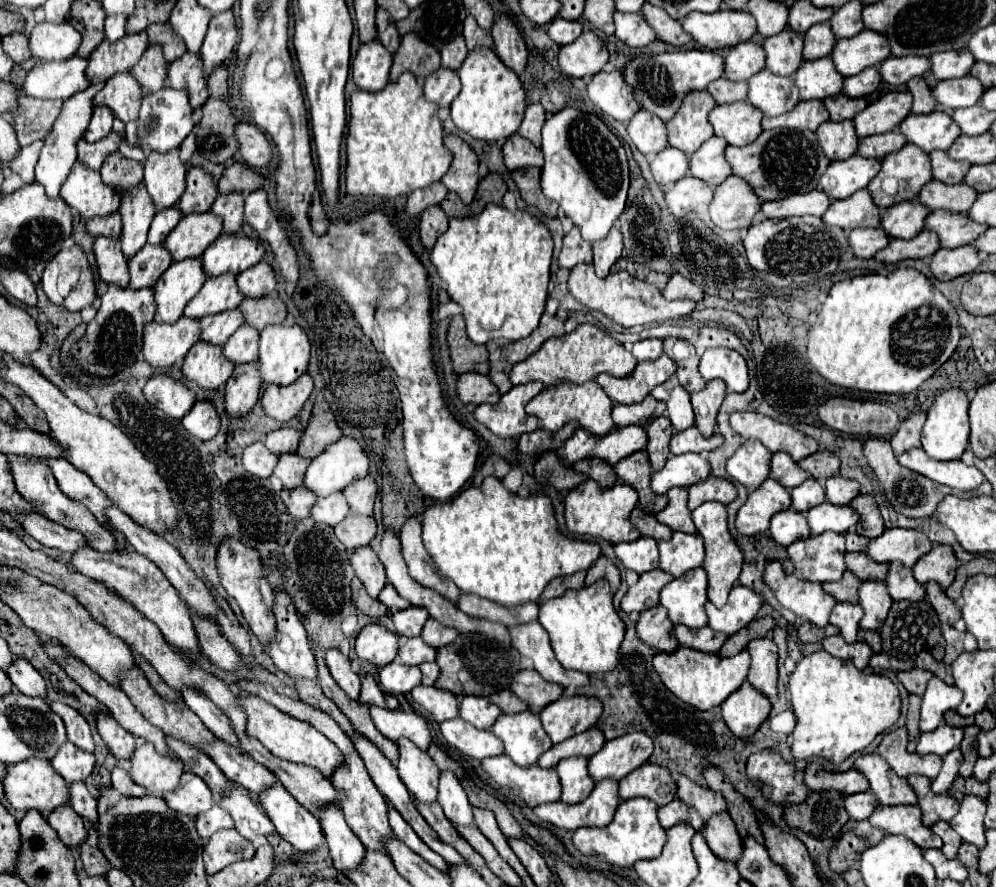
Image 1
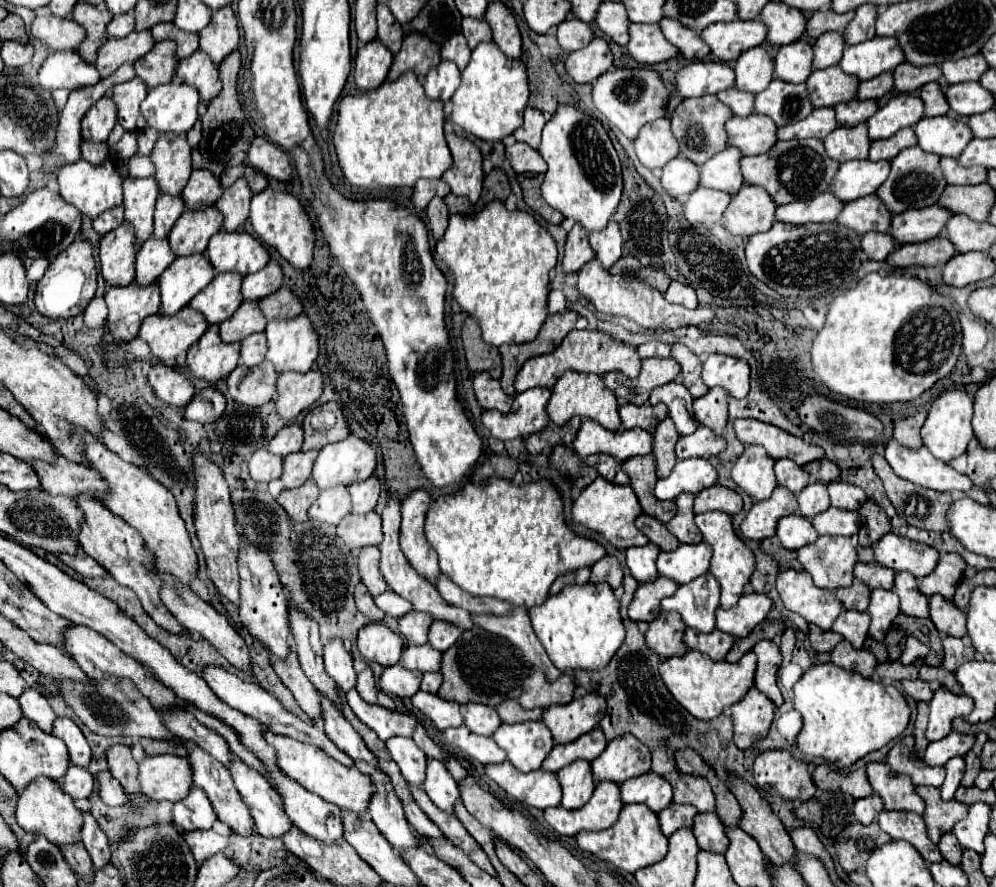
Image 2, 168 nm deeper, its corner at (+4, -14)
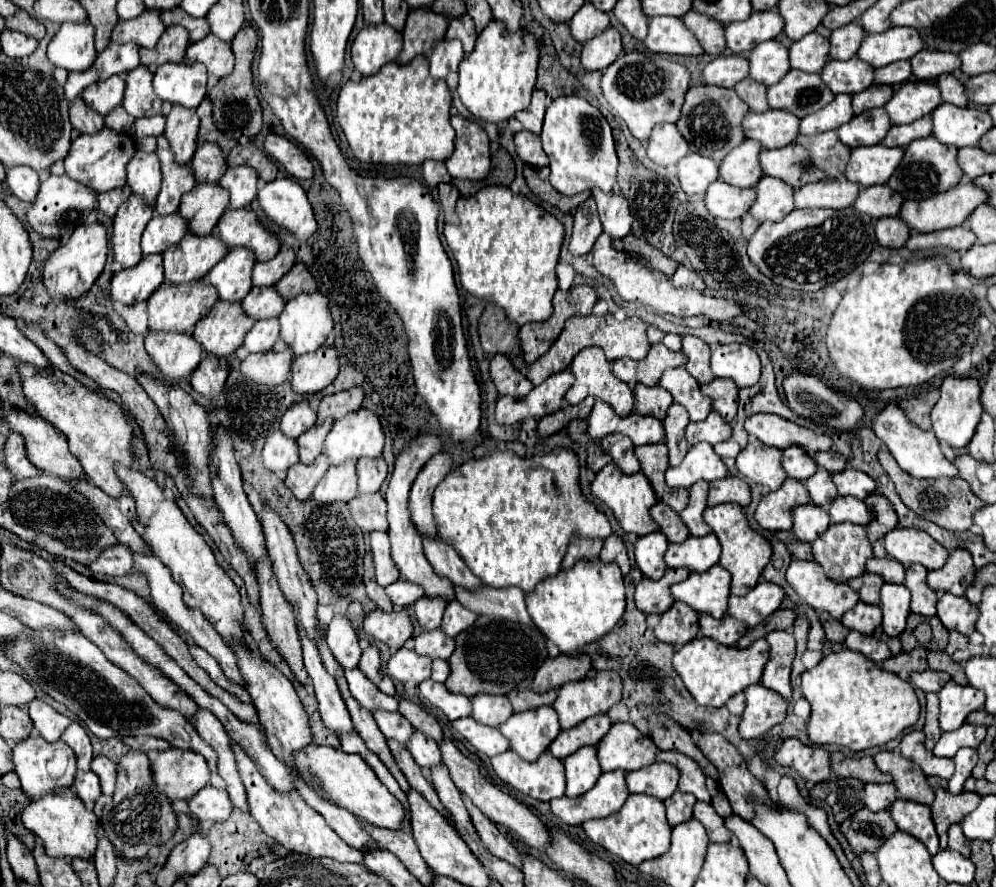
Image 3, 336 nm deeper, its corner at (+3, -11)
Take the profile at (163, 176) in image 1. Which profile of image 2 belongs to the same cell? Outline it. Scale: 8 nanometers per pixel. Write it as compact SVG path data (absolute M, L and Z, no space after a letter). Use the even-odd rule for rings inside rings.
M186 134L180 138L158 138L152 150L152 162L156 166L156 182L162 194L180 194L186 186L192 166L190 166L190 144Z

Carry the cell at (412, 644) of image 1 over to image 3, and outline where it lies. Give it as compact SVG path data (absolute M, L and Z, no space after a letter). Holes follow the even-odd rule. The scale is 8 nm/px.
M439 629L423 631L415 637L415 653L429 659L449 659L449 655L453 653L453 639L449 639Z

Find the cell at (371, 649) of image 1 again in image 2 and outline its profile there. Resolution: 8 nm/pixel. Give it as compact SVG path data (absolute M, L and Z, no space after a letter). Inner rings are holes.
M370 622L358 632L358 650L368 662L378 662L384 668L400 662L404 640L382 622Z

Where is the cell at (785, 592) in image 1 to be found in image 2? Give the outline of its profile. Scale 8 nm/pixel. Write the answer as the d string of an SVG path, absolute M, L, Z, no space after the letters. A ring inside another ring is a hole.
M792 568L780 570L776 578L776 588L784 606L792 612L798 612L806 622L830 630L840 612L844 612L842 602L836 598L834 590L818 588L812 582L808 572L796 572Z

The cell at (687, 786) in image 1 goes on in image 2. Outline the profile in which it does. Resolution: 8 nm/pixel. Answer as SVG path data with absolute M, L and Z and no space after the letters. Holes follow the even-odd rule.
M678 770L668 772L664 778L674 788L674 802L676 804L692 804L698 808L698 812L714 812L716 802L712 788L708 786L706 778L694 776L694 774L684 774Z

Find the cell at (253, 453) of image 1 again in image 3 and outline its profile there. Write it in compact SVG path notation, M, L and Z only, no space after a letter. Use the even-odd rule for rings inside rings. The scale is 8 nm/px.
M275 431L263 445L261 461L265 469L273 473L285 473L291 465L299 461L297 441L281 435L281 431Z

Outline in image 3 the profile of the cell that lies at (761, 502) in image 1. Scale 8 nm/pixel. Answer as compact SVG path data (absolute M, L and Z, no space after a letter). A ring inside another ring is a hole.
M785 479L785 483L771 493L765 493L757 505L755 521L767 531L789 531L791 515L789 511L797 505L807 505L809 493L805 491L805 483L797 483L795 479Z

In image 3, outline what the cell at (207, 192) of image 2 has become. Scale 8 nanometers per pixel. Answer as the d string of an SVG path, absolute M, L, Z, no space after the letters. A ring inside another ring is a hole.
M213 143L199 145L193 159L191 159L191 171L195 175L197 183L219 183L219 169L221 177L227 171L225 155L221 149Z

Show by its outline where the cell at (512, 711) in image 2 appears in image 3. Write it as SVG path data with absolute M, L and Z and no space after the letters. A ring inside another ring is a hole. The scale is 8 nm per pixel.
M511 691L509 701L513 705L513 711L521 713L521 711L537 709L537 707L543 707L543 705L551 705L555 701L555 695L557 695L557 691L547 691L547 693L541 693L541 695L533 693L533 691Z

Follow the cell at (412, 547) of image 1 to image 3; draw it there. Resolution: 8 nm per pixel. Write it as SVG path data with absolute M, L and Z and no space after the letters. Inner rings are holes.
M437 453L425 463L425 467L419 471L419 475L411 487L409 515L411 515L411 523L415 525L415 529L421 537L433 539L437 535L437 529L433 523L431 499L433 499L435 487L443 481L443 477L449 473L449 469L451 469L451 457Z

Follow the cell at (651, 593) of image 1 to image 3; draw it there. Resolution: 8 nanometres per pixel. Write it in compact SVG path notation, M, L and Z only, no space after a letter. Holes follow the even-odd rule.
M667 569L667 573L659 581L641 579L635 587L635 605L641 613L665 613L673 605L673 597L669 595L669 587L673 583L681 583L689 577L689 571L685 569Z

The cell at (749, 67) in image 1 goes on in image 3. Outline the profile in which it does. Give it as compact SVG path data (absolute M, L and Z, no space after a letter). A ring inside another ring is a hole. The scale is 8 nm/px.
M763 41L749 53L749 77L773 85L789 71L789 51L779 41Z

